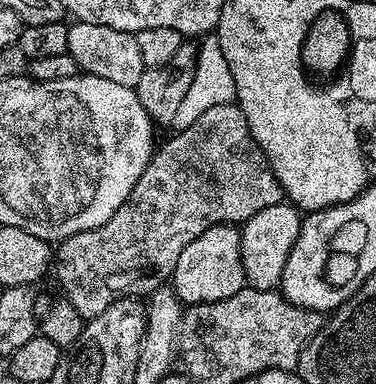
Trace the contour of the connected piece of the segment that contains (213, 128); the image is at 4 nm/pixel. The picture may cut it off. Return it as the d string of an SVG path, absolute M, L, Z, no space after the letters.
M229 103L218 107L210 107L210 111L202 111L202 115L198 115L198 119L194 119L194 123L190 123L190 127L173 132L173 134L173 137L161 149L159 146L153 152L152 158L148 161L146 171L142 171L138 183L134 183L134 191L130 191L130 195L124 200L122 207L118 207L118 211L114 211L114 215L110 215L110 219L106 219L106 223L65 237L63 241L55 246L54 277L56 273L57 279L60 280L61 290L59 289L59 292L71 303L74 311L78 311L78 315L82 315L86 319L102 315L102 311L106 311L106 307L110 307L125 294L135 294L134 291L139 287L140 280L151 269L153 281L151 284L156 287L163 286L171 278L172 268L178 263L178 255L182 255L182 251L186 251L189 243L194 239L198 239L198 235L202 235L202 231L206 231L215 225L239 226L241 223L250 220L254 215L258 215L258 211L281 204L282 190L280 188L280 180L274 175L272 166L268 164L267 157L264 156L263 151L260 149L260 144L252 138L252 132L246 123L246 115L240 110L239 105Z

